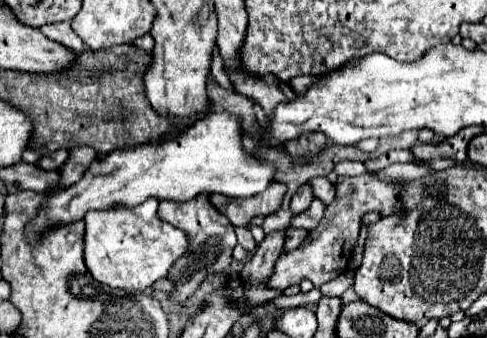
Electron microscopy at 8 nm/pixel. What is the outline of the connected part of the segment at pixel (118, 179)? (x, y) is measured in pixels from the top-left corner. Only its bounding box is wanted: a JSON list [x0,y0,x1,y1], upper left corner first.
[27,111,275,241]

